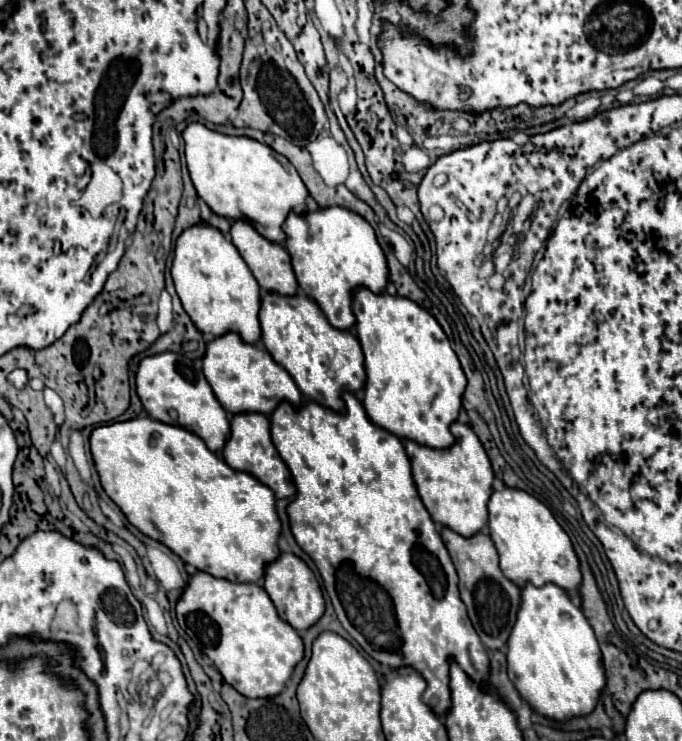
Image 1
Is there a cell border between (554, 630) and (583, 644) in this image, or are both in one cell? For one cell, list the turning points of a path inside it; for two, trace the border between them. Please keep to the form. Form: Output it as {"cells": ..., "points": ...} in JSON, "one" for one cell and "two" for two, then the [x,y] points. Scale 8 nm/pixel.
{"cells":"one","points":[[569,635]]}

